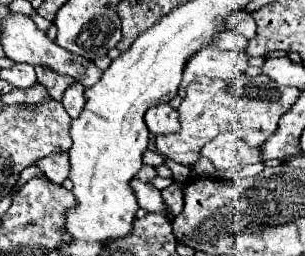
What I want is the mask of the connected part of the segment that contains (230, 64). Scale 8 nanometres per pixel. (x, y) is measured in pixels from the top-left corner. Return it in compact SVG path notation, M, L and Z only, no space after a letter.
M201 48L187 60L183 70L183 82L185 88L189 82L207 76L207 78L221 78L229 80L247 70L247 54L245 52L221 52L215 48Z

